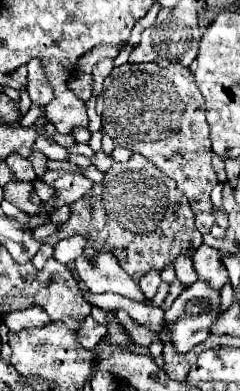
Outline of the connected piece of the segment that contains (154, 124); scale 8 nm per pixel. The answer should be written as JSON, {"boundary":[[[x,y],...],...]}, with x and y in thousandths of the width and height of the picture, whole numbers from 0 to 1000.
{"boundary":[[[525,159],[508,169],[475,174],[467,189],[433,205],[433,225],[425,225],[408,261],[400,261],[400,286],[417,302],[442,302],[442,307],[425,307],[425,338],[450,343],[475,358],[475,368],[525,373],[550,389],[592,394],[650,430],[667,430],[692,450],[725,455],[733,481],[775,496],[808,547],[883,537],[875,491],[908,471],[908,455],[883,430],[867,312],[850,302],[850,251],[808,210],[808,189],[775,169],[717,159],[692,174],[675,174],[642,159],[633,164]]]}

